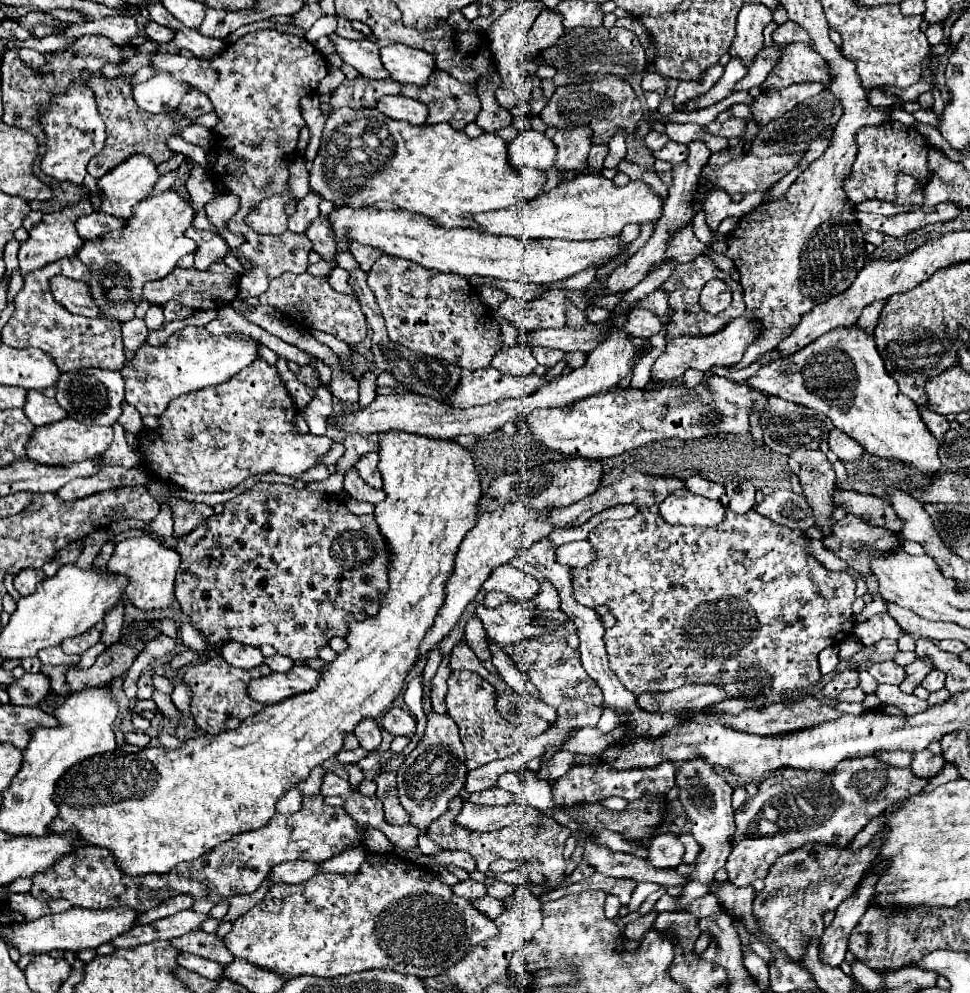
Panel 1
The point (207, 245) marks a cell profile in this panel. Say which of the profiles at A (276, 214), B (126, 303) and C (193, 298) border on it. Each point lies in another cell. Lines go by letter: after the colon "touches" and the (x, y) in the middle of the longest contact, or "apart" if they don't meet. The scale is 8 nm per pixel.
A: apart
B: touches (191, 238)
C: touches (209, 266)

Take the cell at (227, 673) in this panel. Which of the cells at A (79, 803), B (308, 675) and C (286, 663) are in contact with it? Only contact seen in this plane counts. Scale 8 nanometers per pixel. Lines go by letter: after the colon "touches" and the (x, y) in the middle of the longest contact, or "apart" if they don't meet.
A: touches (238, 726)
B: touches (248, 688)
C: touches (269, 666)

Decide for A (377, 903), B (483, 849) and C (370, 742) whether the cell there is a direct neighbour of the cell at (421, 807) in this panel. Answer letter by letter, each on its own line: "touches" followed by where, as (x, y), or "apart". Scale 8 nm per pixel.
A: apart
B: touches (442, 814)
C: apart

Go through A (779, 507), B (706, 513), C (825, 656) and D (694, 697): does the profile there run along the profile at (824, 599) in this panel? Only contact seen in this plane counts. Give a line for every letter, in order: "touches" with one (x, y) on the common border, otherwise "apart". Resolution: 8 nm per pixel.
A: touches (777, 523)
B: touches (691, 527)
C: touches (818, 658)
D: touches (689, 683)

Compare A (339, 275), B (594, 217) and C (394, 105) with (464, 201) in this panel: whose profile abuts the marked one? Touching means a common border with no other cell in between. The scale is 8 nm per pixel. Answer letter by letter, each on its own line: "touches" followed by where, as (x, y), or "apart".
A: apart
B: touches (501, 208)
C: touches (399, 119)

